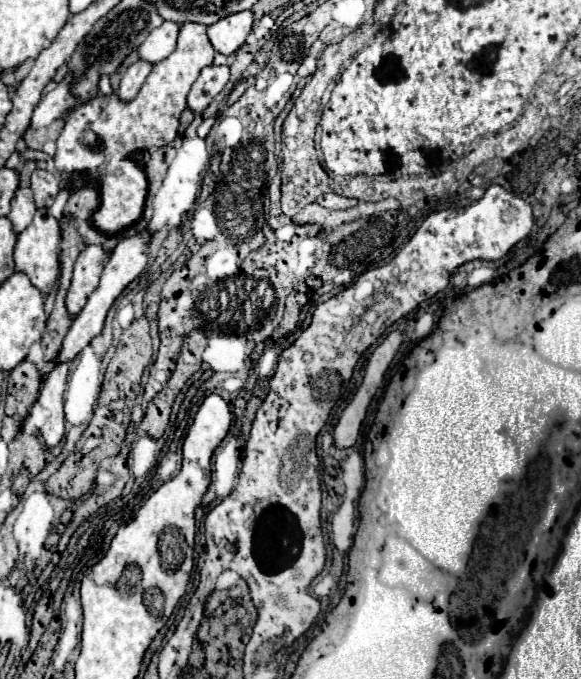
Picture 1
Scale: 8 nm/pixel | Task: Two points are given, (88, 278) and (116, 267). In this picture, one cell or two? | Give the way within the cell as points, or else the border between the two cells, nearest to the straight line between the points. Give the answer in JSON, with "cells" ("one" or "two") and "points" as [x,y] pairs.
{"cells":"two","points":[[73,318],[80,314],[80,311],[82,311],[87,303],[88,297],[98,287],[102,271],[108,262],[109,254]]}

